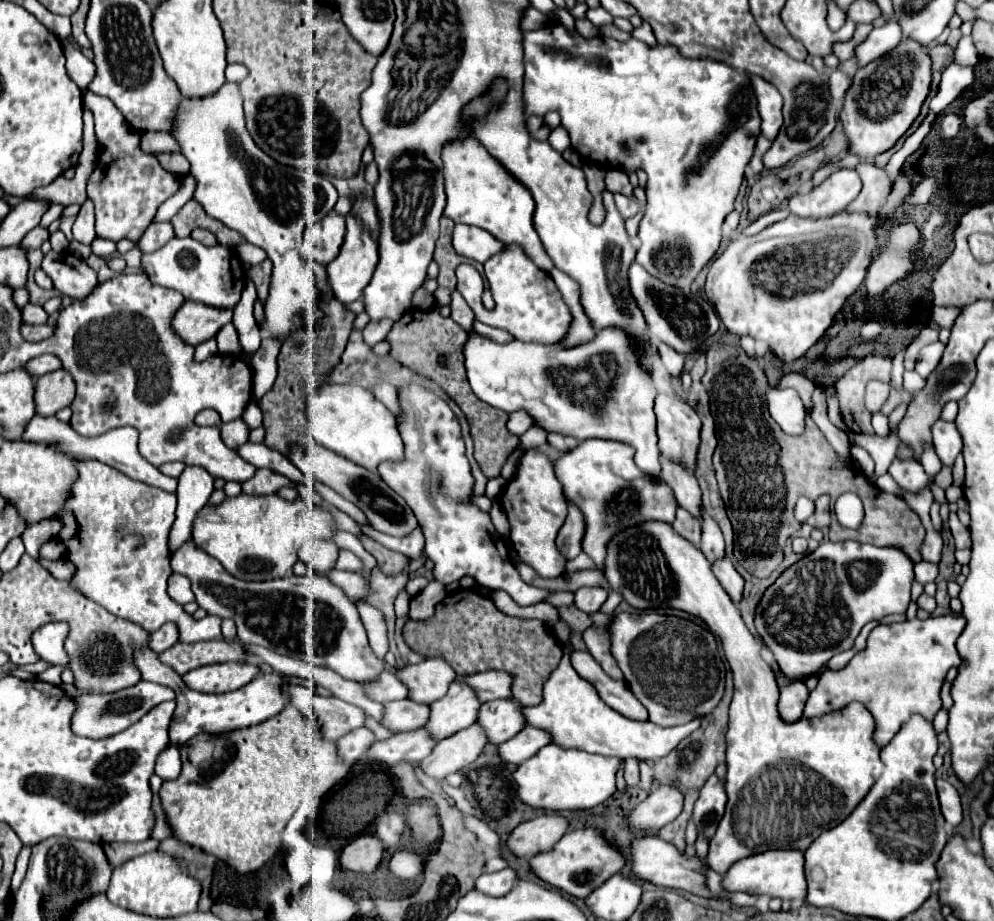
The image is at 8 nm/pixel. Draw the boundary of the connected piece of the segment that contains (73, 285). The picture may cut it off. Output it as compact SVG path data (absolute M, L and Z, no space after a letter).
M50 250L42 260L42 270L52 278L54 288L74 300L86 298L96 286L96 272L70 252Z

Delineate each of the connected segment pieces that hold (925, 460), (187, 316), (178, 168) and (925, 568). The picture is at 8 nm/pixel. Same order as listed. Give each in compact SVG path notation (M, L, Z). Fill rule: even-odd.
M926 448L926 452L922 454L922 466L924 466L924 470L928 472L930 480L934 480L936 472L940 472L940 468L942 468L942 462L940 462L940 458L934 454L934 450L928 450L928 448Z
M184 302L172 320L172 330L178 332L184 342L198 346L218 334L218 330L232 322L232 310L228 308L208 308L198 302Z
M158 154L156 158L162 164L162 168L170 170L172 174L186 176L188 170L190 170L190 164L188 164L188 160L182 154Z
M918 562L914 566L914 572L916 572L916 580L920 584L926 584L926 582L934 582L934 578L938 576L938 564L932 564L932 562Z

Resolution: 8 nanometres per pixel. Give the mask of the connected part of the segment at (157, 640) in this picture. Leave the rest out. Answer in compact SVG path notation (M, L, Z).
M164 624L158 632L150 634L152 642L154 642L154 650L160 654L164 652L164 648L170 648L172 644L178 642L178 632L176 632L176 624Z

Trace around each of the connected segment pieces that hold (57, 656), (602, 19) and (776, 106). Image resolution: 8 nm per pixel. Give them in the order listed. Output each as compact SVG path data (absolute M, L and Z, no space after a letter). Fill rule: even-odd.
M50 622L32 634L34 650L42 660L68 668L68 654L64 652L64 640L66 640L64 622Z
M604 8L588 10L588 12L586 12L586 18L588 18L596 28L600 28L600 26L604 26L604 24L612 24L612 16L610 16L610 12L606 12Z
M750 76L752 88L758 98L758 112L762 116L762 134L768 140L774 140L782 126L782 96L780 92L762 80L760 76Z

